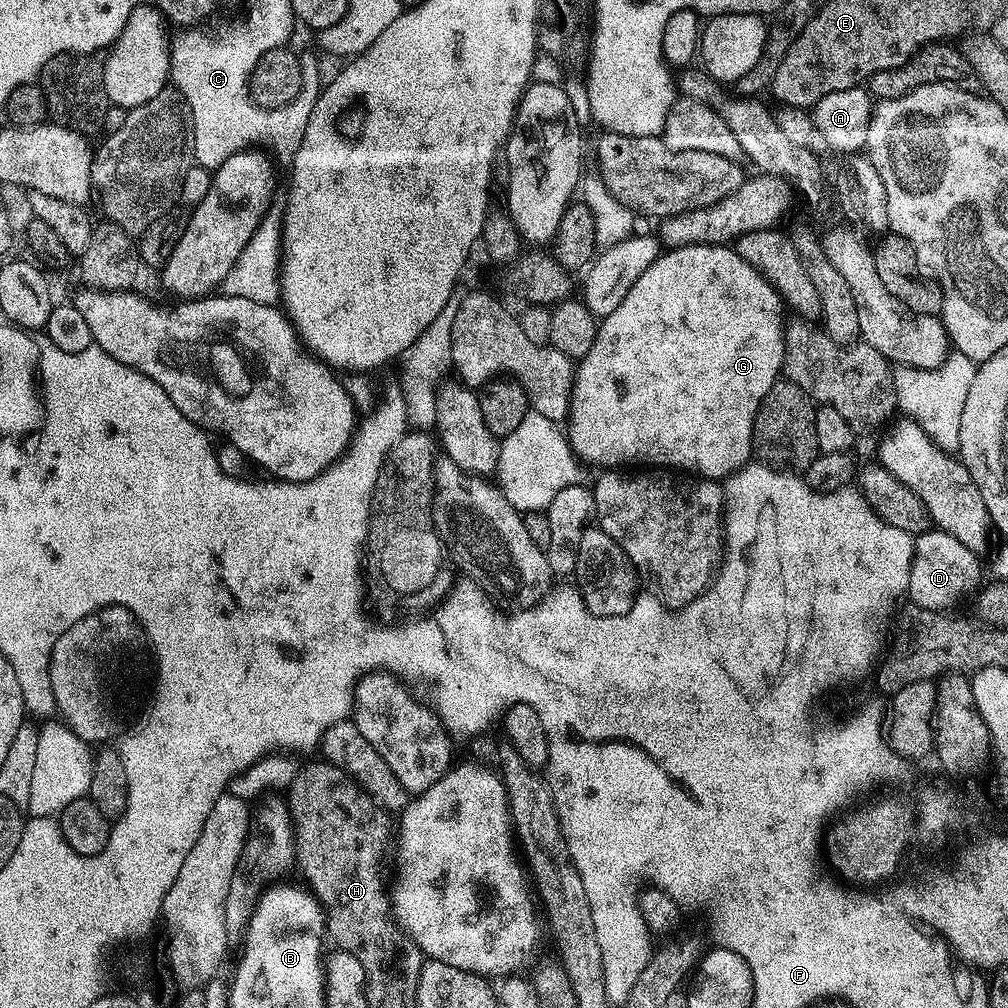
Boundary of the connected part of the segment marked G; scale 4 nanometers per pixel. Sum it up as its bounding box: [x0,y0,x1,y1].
[566,244,786,481]

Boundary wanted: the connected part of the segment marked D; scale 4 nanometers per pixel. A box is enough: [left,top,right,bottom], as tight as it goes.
[907,528,980,611]

